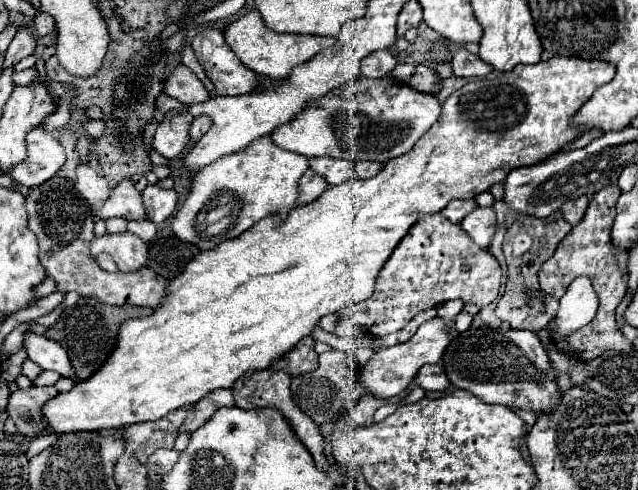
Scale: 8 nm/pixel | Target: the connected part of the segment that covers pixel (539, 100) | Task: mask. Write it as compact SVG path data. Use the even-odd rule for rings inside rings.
M553 57L549 61L539 61L535 65L517 65L513 71L501 73L499 77L489 77L489 79L479 79L479 81L471 81L467 85L463 85L461 89L457 89L445 103L443 103L443 111L439 121L413 145L411 153L405 153L403 157L397 157L395 161L389 161L375 177L371 179L349 179L341 185L335 187L327 187L323 191L321 197L317 197L315 201L307 203L307 205L295 205L287 217L275 217L269 215L265 219L261 219L259 223L255 223L251 229L247 229L245 233L241 233L235 239L223 241L221 245L207 249L207 251L199 251L189 263L187 267L167 283L163 301L159 307L153 309L153 313L149 317L137 317L137 319L127 319L121 323L119 333L117 333L117 343L115 349L111 351L111 355L105 359L105 363L85 381L79 381L73 385L71 391L67 393L59 393L53 399L49 399L43 405L43 421L47 425L47 429L51 429L51 433L55 435L63 435L63 433L71 433L71 431L101 431L101 429L119 429L125 425L133 425L133 423L143 423L143 421L157 421L161 417L165 417L169 411L175 411L179 407L187 407L197 403L201 397L205 397L209 391L213 389L221 389L221 387L233 387L233 381L237 381L241 375L255 371L255 369L265 369L271 365L271 361L275 357L279 357L279 353L285 353L287 349L295 347L305 335L309 335L313 331L313 327L317 325L317 321L323 315L329 313L337 313L339 309L365 301L367 297L371 297L373 287L375 287L375 277L379 273L379 269L383 267L383 263L387 261L387 257L393 253L393 249L397 247L397 243L405 237L405 233L411 229L411 225L415 225L421 217L425 215L433 215L439 213L447 201L451 199L469 199L475 197L481 191L487 191L493 183L501 183L503 177L517 167L527 167L527 165L535 165L543 159L547 159L549 155L553 155L557 149L561 149L565 143L573 141L579 135L579 129L571 129L569 125L569 117L605 83L609 83L615 75L613 65L607 63L599 63L599 61L579 61L575 57Z

